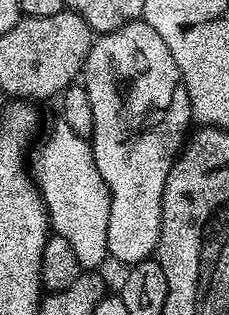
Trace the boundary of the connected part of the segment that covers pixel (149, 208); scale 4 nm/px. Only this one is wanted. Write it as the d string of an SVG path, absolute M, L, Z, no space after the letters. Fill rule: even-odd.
M143 20L99 35L85 58L82 84L90 92L94 112L92 155L112 197L106 244L108 254L120 262L147 262L160 243L166 176L186 141L188 122L193 121L192 105L181 82L170 48Z

